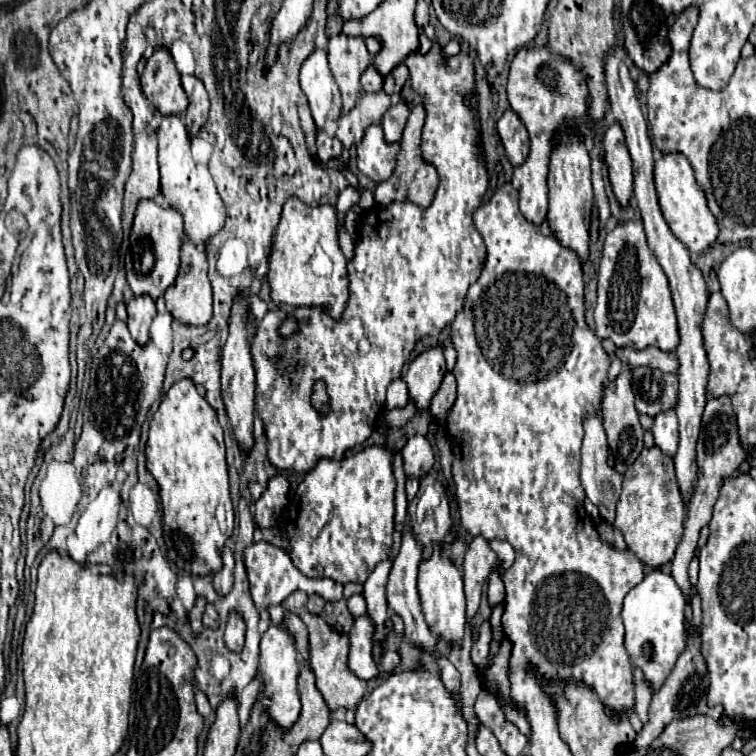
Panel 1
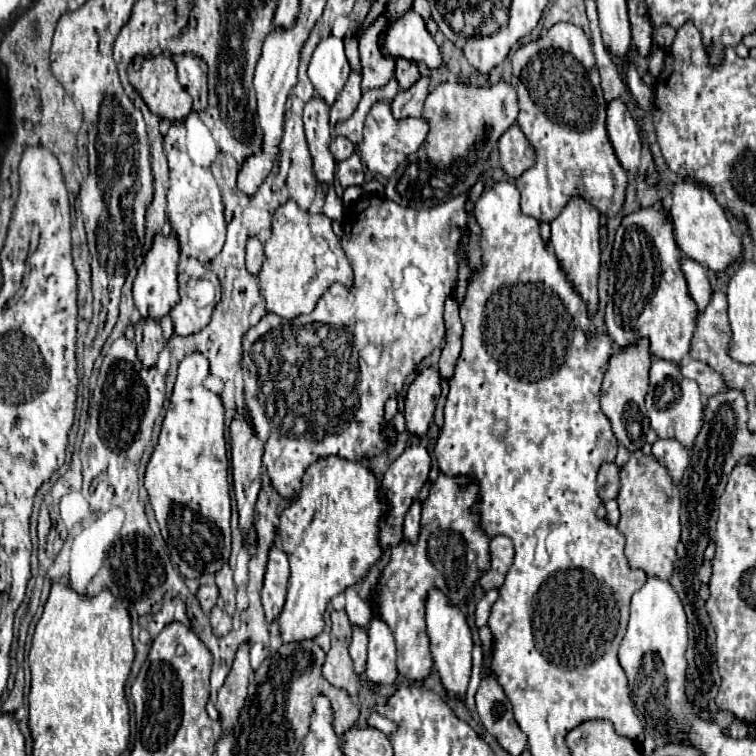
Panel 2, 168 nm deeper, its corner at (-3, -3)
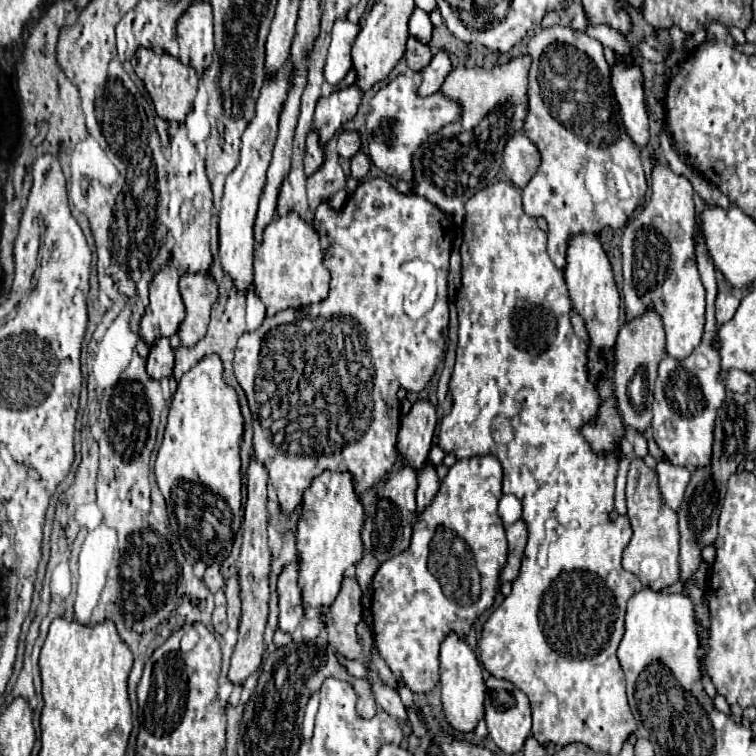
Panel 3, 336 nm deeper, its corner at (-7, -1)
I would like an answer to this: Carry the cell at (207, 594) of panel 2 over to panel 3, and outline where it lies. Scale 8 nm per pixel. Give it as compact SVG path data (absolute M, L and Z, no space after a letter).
M213 563L211 567L205 569L205 577L203 577L203 581L205 581L205 585L207 585L207 589L209 589L211 593L217 593L219 589L223 589L225 579L221 577L221 573L219 573L219 565L217 565L217 563Z

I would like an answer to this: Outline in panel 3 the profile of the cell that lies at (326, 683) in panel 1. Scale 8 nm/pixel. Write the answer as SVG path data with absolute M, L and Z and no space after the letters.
M345 577L341 591L333 605L329 607L331 623L327 625L329 641L345 659L357 659L363 653L361 639L355 631L359 621L363 621L361 611L361 589L355 579Z

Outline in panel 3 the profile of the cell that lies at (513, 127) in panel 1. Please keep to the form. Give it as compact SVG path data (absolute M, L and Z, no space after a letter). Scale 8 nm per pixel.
M519 131L507 141L503 163L505 163L505 175L513 181L513 185L525 187L529 179L535 175L537 167L541 165L541 153L525 137L525 133Z

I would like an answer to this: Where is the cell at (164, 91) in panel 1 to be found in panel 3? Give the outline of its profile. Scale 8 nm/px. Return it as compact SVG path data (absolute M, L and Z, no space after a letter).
M139 49L135 53L133 69L135 69L137 77L145 83L145 89L153 99L157 115L165 121L183 123L187 113L193 107L199 75L195 71L191 71L191 67L183 67L183 63L179 63L179 59L171 57L169 53L155 53L151 49Z

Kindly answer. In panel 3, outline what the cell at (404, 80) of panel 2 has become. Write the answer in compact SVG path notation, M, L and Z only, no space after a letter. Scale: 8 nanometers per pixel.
M409 37L409 41L407 41L407 51L405 51L405 61L407 61L407 67L409 67L411 71L421 73L423 67L429 65L431 57L433 57L433 55L431 55L429 45L423 45L423 43L419 43L417 39L411 39L411 37Z

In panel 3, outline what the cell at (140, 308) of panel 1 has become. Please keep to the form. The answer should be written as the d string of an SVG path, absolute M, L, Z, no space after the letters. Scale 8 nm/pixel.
M159 337L149 351L147 357L147 373L153 379L161 379L171 375L171 363L173 363L173 349L169 345L167 337Z

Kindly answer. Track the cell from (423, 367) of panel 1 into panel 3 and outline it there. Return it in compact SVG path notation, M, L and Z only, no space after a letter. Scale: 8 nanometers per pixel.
M427 399L417 401L411 411L401 419L397 449L403 455L405 463L411 463L411 467L421 467L427 461L427 451L433 443L435 425L435 407Z

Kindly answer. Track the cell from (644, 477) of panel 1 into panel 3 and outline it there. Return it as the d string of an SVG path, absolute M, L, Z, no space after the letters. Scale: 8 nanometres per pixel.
M635 457L627 475L627 517L633 527L633 537L623 551L623 569L641 579L643 585L663 591L679 581L679 521L677 511L663 501L657 471L647 467L641 457Z

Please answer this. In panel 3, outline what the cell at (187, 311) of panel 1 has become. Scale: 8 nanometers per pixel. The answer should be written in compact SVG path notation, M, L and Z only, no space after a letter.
M183 273L179 277L179 291L187 313L179 325L177 335L187 347L195 345L207 333L209 311L217 301L217 283L205 277L205 273Z

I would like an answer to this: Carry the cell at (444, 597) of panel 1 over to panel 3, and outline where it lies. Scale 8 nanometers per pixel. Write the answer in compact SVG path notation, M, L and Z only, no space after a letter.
M447 633L441 641L441 701L447 721L463 733L473 731L477 721L483 717L483 699L485 683L473 649L457 633Z

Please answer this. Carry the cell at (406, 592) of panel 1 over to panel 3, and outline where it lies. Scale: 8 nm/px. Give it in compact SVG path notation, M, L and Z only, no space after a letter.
M425 467L423 475L419 475L419 489L417 489L417 515L425 511L425 507L433 501L439 491L439 479L433 467Z

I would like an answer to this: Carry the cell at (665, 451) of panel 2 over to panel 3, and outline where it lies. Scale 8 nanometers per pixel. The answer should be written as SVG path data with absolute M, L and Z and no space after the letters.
M663 459L657 463L657 473L665 503L677 511L679 503L683 501L683 491L687 489L687 483L691 479L691 471L687 467L673 465L669 459Z

